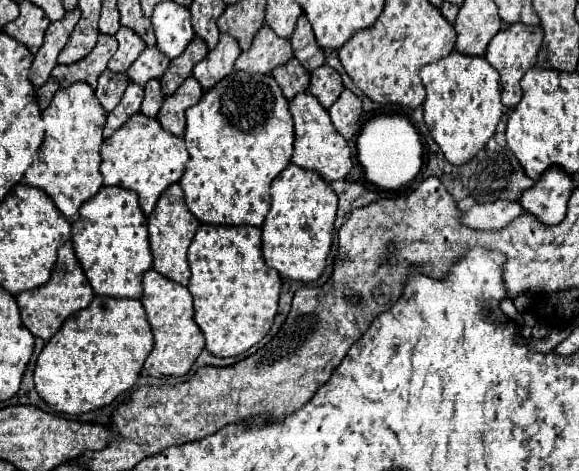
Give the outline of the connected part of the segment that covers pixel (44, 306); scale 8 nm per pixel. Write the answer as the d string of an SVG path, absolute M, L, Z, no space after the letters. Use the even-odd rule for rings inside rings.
M70 241L58 251L58 259L56 259L50 281L46 285L38 287L38 289L24 291L16 297L16 301L20 305L24 325L30 329L30 333L34 337L40 337L44 341L48 341L68 317L86 309L92 299L94 299L94 291L92 291L92 287L90 287L90 283L88 283L88 279L82 271L82 265L78 263L76 255L74 255L74 249L72 249Z

